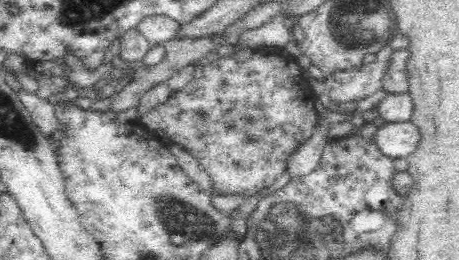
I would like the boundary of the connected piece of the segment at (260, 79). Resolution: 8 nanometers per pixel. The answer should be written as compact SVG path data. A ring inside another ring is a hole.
M255 43L255 45L235 45L226 54L211 55L196 63L193 73L188 82L182 87L177 88L165 101L158 103L148 109L139 118L140 122L153 134L156 131L163 131L168 139L174 144L174 148L184 147L192 154L199 165L205 171L205 175L210 177L210 181L215 189L221 194L237 194L244 198L255 196L258 192L265 192L285 171L286 161L290 155L301 145L304 145L315 135L320 116L315 109L317 94L311 91L311 86L307 83L308 74L299 66L296 57L289 54L285 48L276 45L265 45L265 43Z

